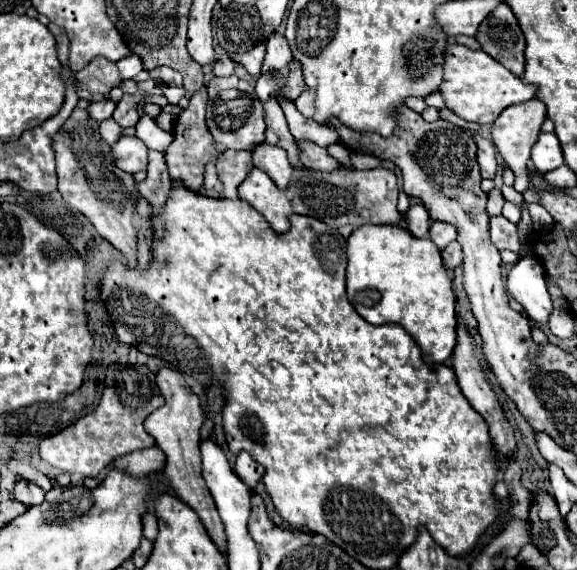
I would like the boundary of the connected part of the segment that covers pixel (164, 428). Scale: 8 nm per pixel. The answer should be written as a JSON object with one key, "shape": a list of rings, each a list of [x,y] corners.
{"shape":[[[161,367],[156,373],[156,383],[165,397],[165,405],[159,407],[157,411],[153,411],[147,419],[145,419],[145,427],[147,433],[154,437],[156,445],[165,453],[167,458],[166,467],[160,472],[154,472],[150,475],[158,481],[169,487],[173,487],[179,497],[197,511],[197,515],[201,517],[205,529],[209,531],[211,539],[215,541],[215,545],[219,547],[221,553],[227,551],[227,543],[225,543],[225,533],[223,533],[223,523],[219,519],[219,513],[215,509],[215,501],[211,497],[211,493],[207,491],[207,485],[203,483],[201,477],[201,453],[199,453],[199,429],[205,421],[203,417],[203,409],[199,403],[199,397],[187,387],[183,375],[175,369],[169,367]]]}

